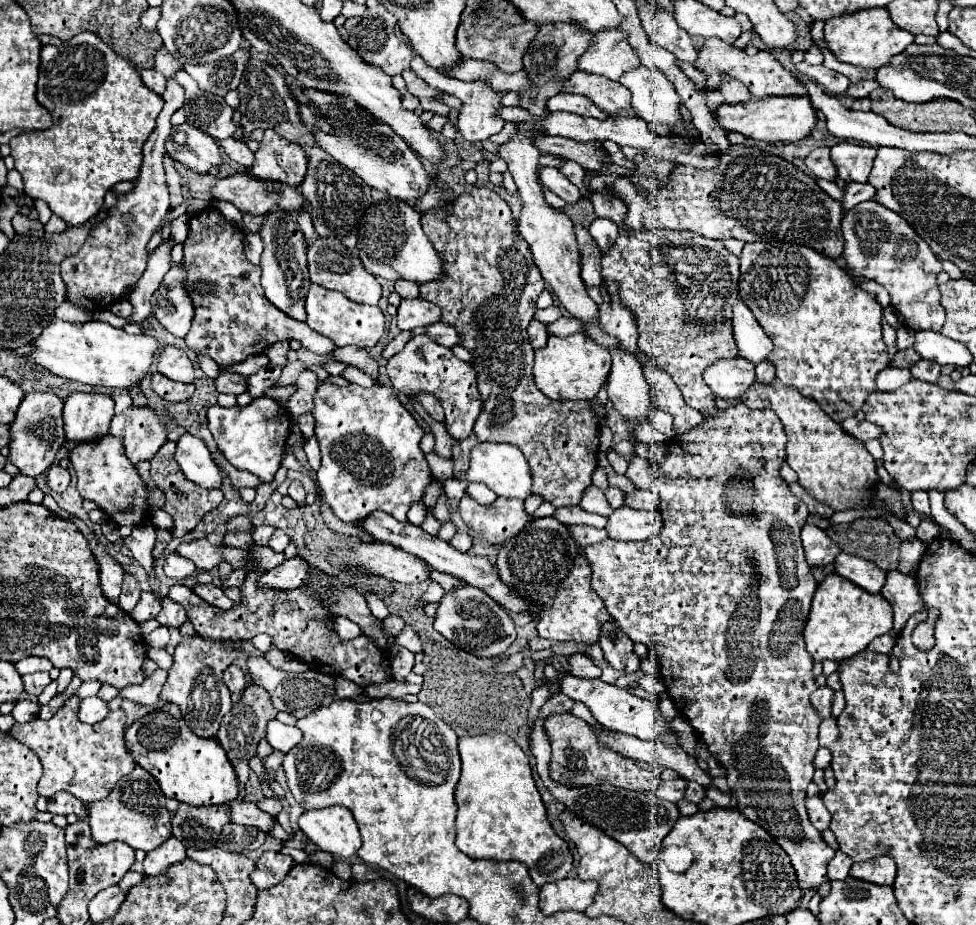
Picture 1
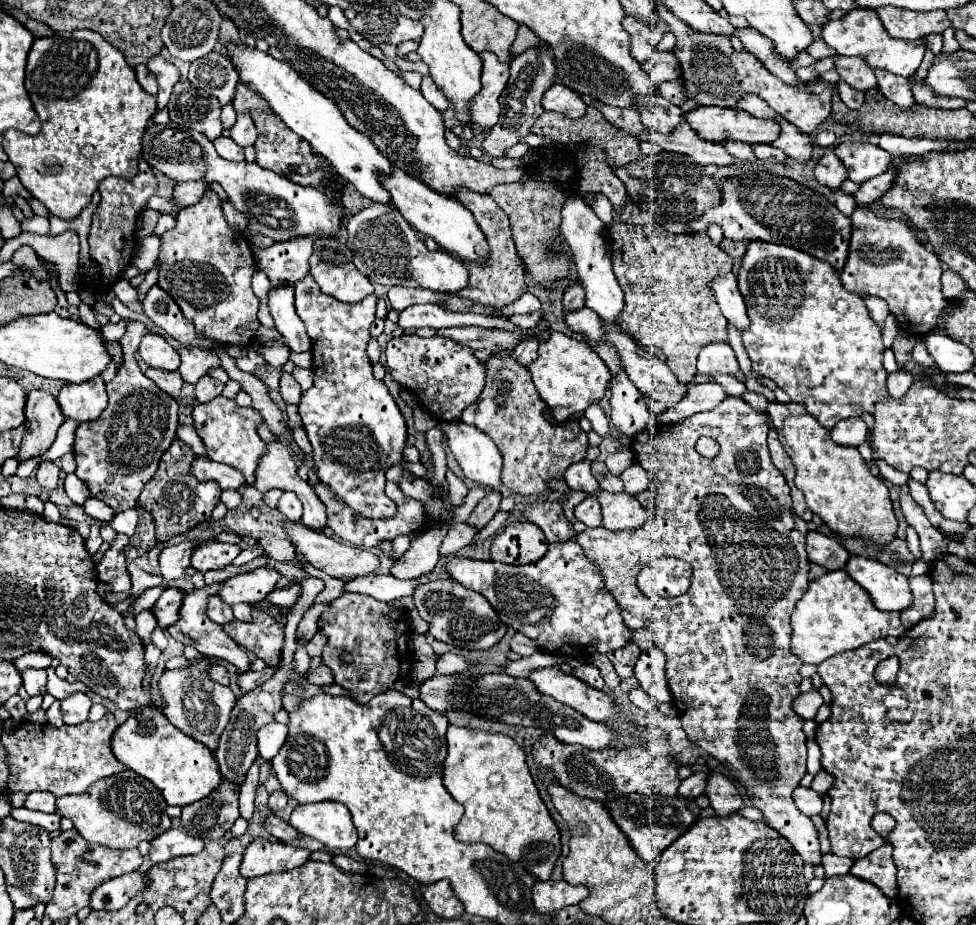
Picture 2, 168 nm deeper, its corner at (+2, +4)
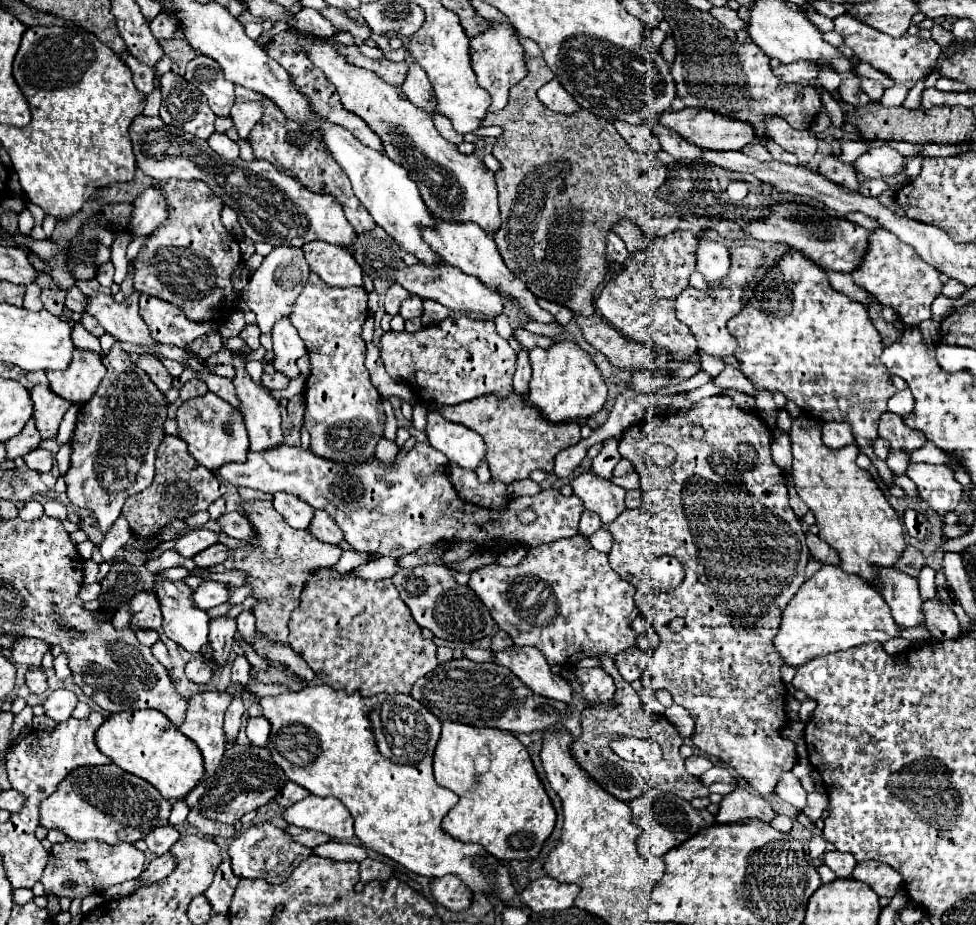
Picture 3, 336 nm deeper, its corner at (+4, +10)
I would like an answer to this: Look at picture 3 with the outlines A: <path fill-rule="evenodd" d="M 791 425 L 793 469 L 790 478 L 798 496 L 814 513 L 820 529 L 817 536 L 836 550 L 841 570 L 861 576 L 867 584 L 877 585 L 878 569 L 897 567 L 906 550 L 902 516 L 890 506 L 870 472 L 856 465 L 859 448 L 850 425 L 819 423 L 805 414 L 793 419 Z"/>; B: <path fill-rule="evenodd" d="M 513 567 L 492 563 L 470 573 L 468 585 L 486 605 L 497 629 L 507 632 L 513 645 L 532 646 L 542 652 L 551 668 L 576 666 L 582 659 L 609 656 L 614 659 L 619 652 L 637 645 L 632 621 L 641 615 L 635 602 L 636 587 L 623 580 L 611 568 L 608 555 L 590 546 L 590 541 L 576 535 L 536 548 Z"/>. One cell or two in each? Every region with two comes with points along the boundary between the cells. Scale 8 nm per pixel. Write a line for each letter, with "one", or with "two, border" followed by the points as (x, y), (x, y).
A: two, border (822, 423), (820, 426), (821, 440), (826, 445), (837, 449), (854, 443)
B: one

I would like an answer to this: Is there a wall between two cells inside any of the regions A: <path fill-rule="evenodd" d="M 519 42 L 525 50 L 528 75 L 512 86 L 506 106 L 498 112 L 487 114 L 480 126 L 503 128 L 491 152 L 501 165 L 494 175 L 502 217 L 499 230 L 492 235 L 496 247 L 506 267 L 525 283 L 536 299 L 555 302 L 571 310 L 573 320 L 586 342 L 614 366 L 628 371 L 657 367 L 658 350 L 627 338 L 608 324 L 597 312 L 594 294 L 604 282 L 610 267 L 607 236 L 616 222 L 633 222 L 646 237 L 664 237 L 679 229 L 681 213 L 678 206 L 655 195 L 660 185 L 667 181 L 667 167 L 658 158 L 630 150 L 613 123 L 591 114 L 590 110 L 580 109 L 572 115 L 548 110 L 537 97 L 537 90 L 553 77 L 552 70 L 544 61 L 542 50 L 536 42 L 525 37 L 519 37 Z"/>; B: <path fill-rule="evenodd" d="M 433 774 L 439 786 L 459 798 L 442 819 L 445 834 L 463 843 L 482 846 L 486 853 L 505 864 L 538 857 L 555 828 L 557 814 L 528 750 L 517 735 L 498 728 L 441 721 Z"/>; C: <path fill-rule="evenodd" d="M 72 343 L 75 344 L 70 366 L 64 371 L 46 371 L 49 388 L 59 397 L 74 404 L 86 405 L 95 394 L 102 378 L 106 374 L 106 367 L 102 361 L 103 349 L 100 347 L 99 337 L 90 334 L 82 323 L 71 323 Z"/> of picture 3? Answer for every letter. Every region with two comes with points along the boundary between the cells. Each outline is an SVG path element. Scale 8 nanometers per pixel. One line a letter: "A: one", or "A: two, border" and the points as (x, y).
A: one
B: one
C: two, border (75, 347), (78, 346), (82, 349), (92, 350), (101, 355)

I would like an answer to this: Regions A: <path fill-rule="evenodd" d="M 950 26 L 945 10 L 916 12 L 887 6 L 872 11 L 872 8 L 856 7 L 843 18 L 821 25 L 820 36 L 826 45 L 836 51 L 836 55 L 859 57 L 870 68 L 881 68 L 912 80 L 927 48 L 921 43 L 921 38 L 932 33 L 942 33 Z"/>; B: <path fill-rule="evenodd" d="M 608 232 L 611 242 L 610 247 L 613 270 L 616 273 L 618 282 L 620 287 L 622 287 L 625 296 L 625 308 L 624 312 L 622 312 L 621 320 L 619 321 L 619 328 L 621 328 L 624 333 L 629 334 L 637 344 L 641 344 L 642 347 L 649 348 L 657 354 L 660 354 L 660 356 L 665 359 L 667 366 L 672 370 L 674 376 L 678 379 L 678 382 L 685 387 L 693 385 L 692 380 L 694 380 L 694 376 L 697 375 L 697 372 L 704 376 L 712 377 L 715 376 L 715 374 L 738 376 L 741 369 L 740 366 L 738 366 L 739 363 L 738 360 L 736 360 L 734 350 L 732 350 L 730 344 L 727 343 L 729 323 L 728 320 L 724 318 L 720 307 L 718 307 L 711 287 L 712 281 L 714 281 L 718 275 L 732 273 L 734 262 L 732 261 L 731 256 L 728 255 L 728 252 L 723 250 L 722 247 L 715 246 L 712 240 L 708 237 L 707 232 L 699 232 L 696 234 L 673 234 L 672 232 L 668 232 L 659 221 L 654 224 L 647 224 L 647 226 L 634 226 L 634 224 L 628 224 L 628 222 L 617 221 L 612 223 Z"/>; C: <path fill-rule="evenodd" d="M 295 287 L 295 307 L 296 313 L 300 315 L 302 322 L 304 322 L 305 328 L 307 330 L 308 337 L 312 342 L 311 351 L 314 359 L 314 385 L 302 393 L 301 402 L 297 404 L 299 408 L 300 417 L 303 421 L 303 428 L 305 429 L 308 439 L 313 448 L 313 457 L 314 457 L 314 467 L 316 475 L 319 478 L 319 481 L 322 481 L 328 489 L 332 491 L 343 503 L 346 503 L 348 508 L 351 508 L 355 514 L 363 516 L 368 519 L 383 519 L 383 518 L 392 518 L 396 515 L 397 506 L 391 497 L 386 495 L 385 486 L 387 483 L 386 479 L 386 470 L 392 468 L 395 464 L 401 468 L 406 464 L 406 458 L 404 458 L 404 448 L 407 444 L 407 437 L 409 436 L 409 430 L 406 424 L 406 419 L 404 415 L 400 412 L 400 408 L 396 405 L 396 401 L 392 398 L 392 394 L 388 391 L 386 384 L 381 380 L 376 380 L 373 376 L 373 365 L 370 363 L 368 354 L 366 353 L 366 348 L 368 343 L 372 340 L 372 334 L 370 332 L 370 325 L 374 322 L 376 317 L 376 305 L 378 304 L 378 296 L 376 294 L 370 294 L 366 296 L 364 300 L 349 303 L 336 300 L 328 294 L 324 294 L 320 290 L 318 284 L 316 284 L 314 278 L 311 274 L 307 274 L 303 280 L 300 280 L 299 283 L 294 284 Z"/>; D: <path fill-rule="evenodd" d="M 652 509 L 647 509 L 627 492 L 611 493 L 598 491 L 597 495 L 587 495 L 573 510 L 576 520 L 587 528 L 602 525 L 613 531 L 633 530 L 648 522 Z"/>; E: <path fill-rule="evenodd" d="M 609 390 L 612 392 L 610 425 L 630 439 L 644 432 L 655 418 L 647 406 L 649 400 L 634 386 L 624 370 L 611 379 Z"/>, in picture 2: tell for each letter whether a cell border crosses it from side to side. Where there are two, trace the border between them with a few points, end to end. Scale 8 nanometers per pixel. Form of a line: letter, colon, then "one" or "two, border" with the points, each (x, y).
A: two, border (876, 11), (877, 17), (889, 35), (896, 38), (920, 41)
B: two, border (726, 342), (723, 340), (712, 340), (698, 352), (696, 358), (696, 368), (698, 371)
C: one
D: two, border (597, 495), (602, 515), (601, 524)
E: one

